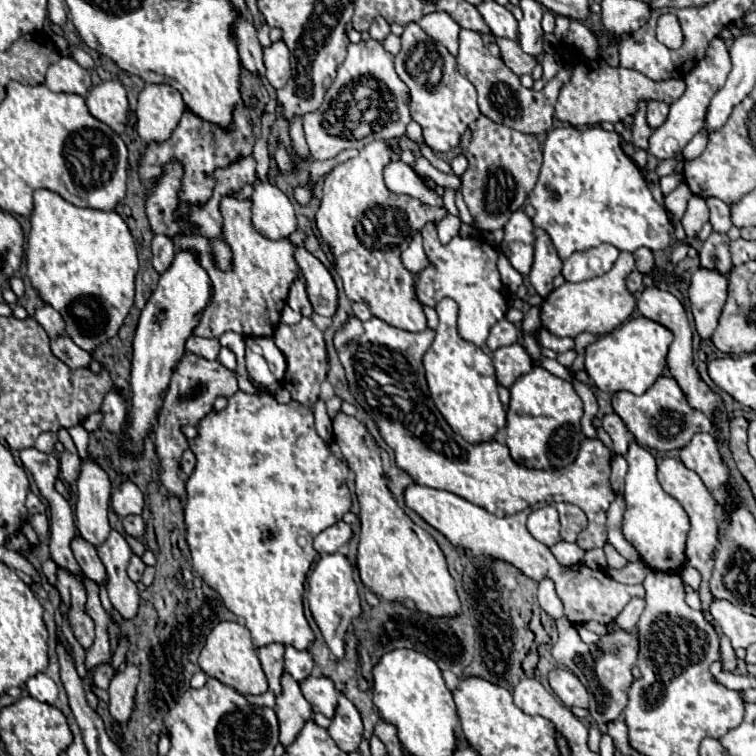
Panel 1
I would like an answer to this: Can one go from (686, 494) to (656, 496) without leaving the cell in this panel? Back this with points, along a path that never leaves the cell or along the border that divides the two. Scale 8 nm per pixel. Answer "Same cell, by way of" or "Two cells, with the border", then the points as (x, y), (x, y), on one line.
Two cells, with the border (658, 459), (657, 478), (662, 489), (678, 500), (678, 503), (682, 505), (690, 518), (690, 532), (686, 541), (687, 567)

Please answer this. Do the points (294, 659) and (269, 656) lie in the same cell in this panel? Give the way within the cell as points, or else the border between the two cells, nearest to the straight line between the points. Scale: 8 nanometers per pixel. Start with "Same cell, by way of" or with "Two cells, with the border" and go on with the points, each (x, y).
Two cells, with the border (285, 646), (285, 655), (283, 658), (285, 664), (285, 672)

